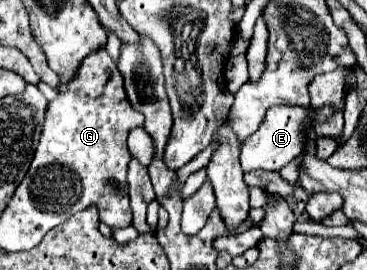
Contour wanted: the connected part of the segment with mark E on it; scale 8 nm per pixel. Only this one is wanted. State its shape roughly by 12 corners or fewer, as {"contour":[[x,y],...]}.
{"contour":[[335,105],[269,107],[241,147],[243,171],[279,171]]}

